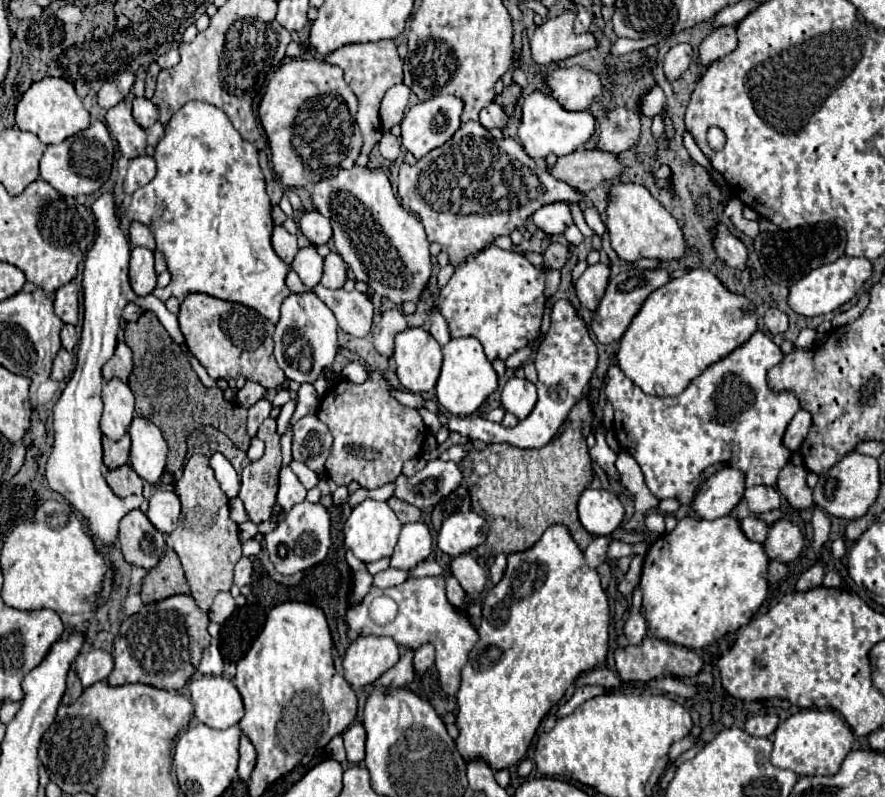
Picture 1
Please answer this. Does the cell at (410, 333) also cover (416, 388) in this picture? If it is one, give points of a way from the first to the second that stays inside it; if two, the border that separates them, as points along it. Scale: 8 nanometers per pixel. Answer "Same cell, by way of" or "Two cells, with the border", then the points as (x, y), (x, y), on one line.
Same cell, by way of (412, 361)

